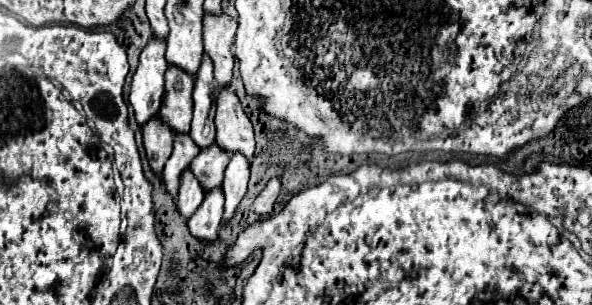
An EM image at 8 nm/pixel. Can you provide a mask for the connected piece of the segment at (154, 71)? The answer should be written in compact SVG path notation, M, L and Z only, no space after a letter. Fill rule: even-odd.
M150 37L140 53L140 63L132 77L128 99L140 125L144 125L160 109L164 95L164 71L168 67L164 59L164 45L166 41L160 41L160 37Z

